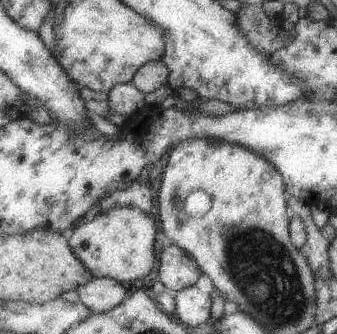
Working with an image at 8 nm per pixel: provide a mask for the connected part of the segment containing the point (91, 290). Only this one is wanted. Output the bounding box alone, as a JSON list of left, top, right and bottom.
[77,277,130,313]

